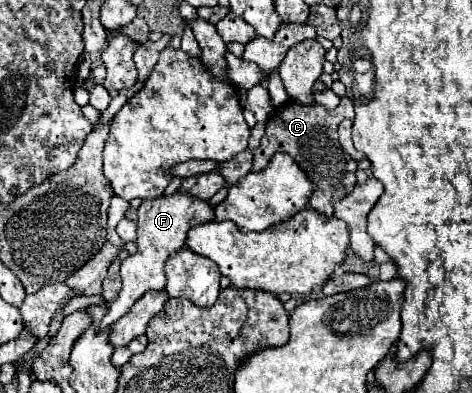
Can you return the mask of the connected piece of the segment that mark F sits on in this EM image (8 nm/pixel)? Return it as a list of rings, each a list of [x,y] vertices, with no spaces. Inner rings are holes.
[[[174,192],[152,200],[142,200],[138,208],[138,242],[136,242],[138,252],[134,256],[128,256],[120,266],[122,290],[118,298],[108,304],[108,314],[100,322],[100,330],[122,318],[134,306],[134,302],[142,298],[148,290],[162,290],[166,286],[164,262],[168,260],[168,256],[184,246],[190,228],[212,220],[214,220],[212,204],[208,200],[200,200],[186,192]],[[140,230],[142,230],[142,246],[140,246]]]

